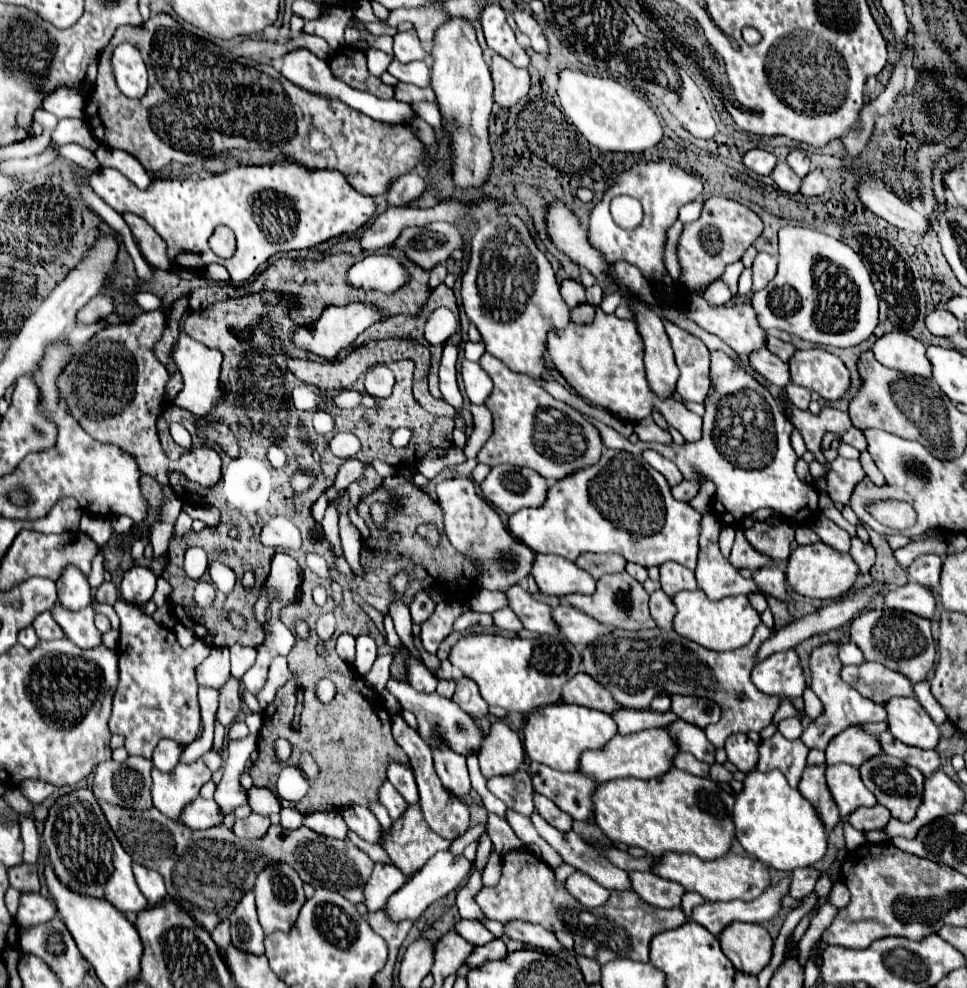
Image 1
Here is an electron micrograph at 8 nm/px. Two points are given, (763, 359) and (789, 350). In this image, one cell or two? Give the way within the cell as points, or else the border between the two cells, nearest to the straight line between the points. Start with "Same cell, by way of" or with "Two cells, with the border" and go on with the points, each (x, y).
Two cells, with the border (766, 347), (769, 348), (777, 357), (779, 357), (781, 361), (788, 363)

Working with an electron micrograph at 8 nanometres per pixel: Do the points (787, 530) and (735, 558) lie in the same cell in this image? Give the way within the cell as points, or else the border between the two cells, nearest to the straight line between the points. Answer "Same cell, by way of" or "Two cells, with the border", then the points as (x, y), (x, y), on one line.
Two cells, with the border (744, 528), (747, 541), (757, 551), (772, 557), (775, 563)

